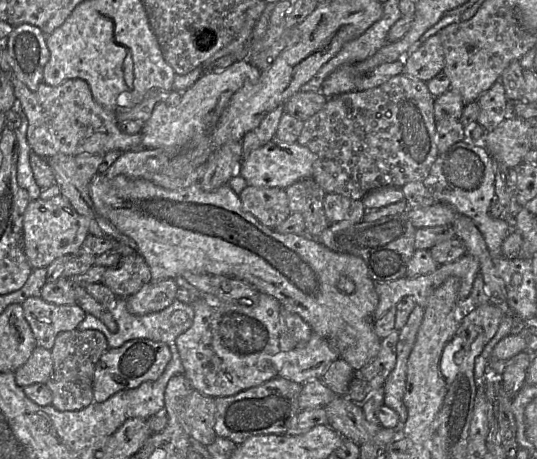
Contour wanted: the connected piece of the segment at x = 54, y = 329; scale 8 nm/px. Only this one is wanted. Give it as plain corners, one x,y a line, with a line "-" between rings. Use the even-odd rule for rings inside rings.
40,296
27,298
22,306
36,346
49,350
59,333
77,328
86,315
77,303
57,305
44,301

